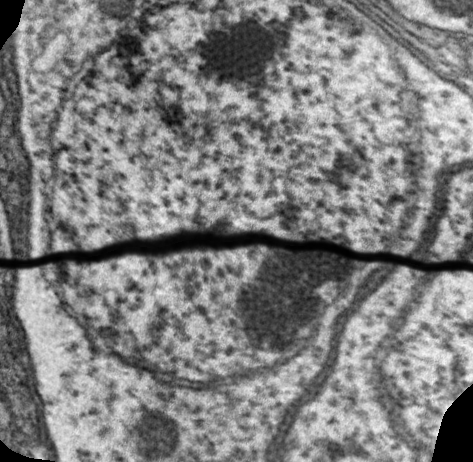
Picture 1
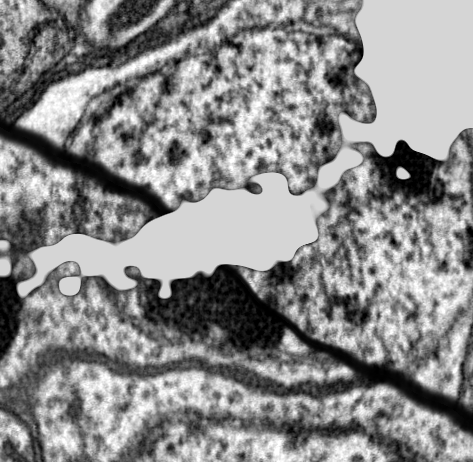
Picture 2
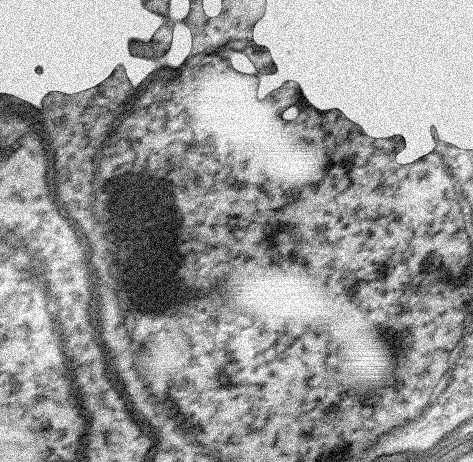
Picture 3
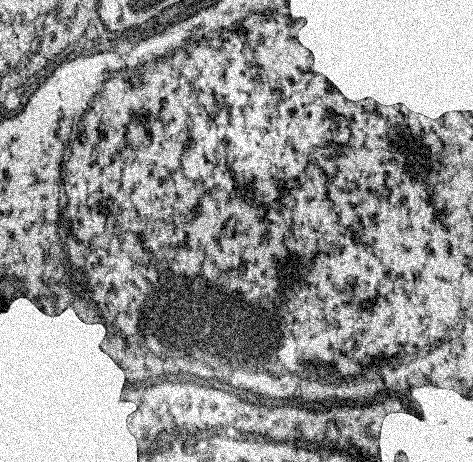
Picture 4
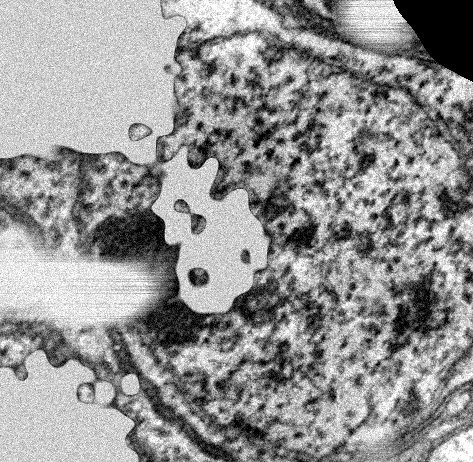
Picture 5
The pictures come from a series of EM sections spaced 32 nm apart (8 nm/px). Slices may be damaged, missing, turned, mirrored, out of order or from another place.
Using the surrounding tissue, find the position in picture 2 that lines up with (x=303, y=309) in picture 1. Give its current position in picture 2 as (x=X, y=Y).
(x=190, y=320)

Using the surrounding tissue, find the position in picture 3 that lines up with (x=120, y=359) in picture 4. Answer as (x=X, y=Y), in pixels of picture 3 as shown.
(x=72, y=177)

